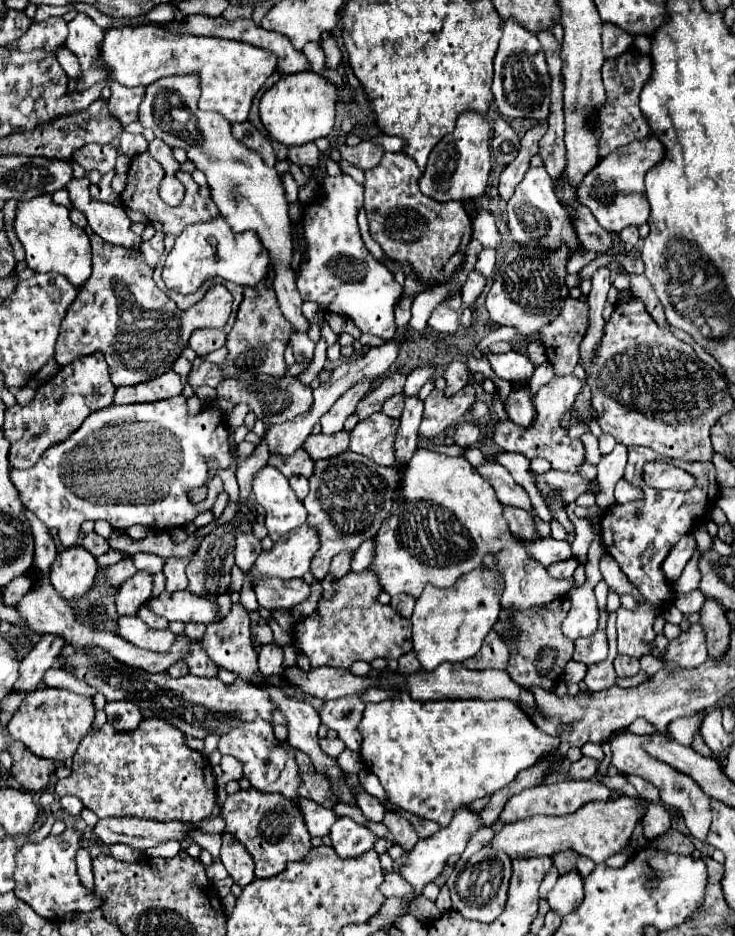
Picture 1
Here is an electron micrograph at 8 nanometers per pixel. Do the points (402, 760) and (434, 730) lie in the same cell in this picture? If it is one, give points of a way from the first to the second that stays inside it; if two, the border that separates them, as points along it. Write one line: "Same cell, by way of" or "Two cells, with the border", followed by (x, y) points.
Same cell, by way of (423, 735)

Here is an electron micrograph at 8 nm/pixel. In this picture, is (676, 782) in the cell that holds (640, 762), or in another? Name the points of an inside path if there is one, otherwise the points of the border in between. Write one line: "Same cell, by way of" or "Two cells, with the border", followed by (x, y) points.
Same cell, by way of (658, 774)

